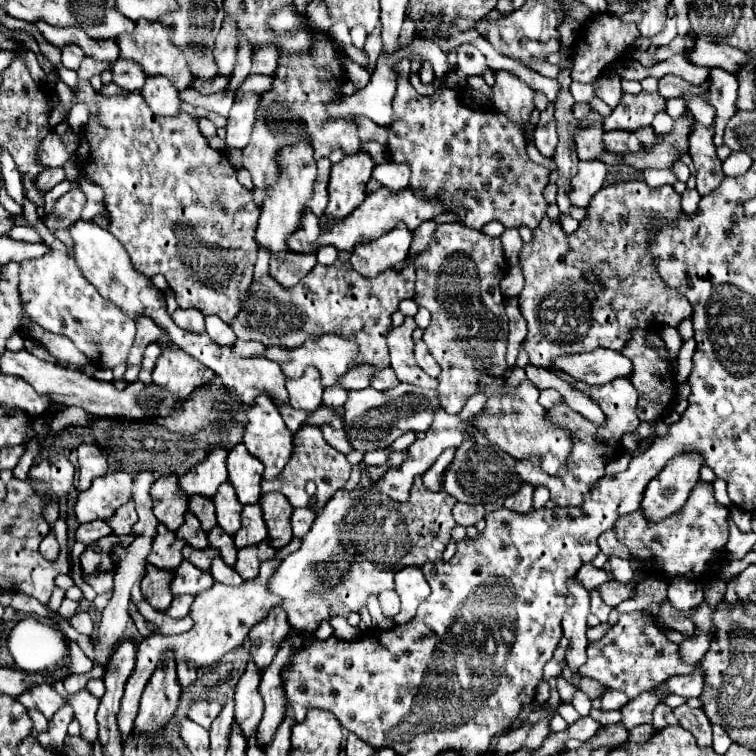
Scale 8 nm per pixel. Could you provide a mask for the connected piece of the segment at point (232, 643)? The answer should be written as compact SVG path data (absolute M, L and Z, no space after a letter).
M292 539L284 549L278 551L278 555L272 561L262 563L260 575L256 579L246 581L240 587L230 587L230 585L216 583L208 591L196 595L196 599L192 603L192 609L190 609L190 617L194 619L194 627L190 631L186 631L182 635L168 635L168 637L150 635L138 645L138 649L136 649L136 667L134 667L130 679L126 681L126 691L124 691L124 697L122 697L122 709L118 713L118 729L120 729L124 739L132 731L132 725L134 725L134 719L136 719L136 713L138 713L140 695L142 695L146 683L150 681L152 673L158 669L158 663L162 661L162 657L172 655L176 663L184 661L190 669L198 669L198 667L208 667L208 665L218 663L226 653L240 647L244 643L248 631L252 629L252 625L262 621L268 615L268 611L280 603L280 597L272 595L268 591L266 583L268 583L268 577L272 575L272 571L278 567L278 563L290 551L296 551L298 547L300 547L300 539Z

